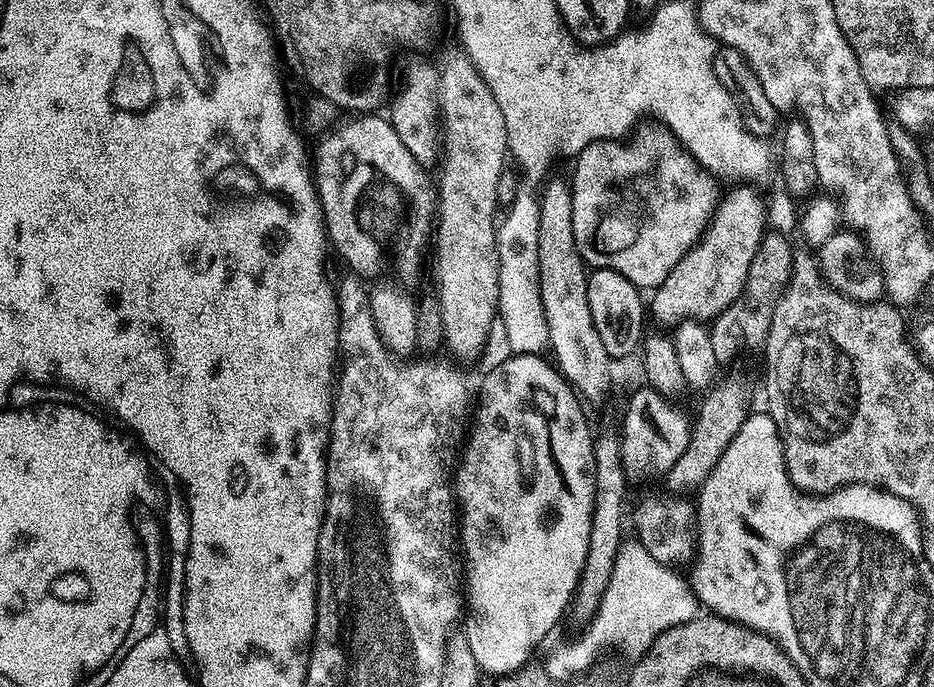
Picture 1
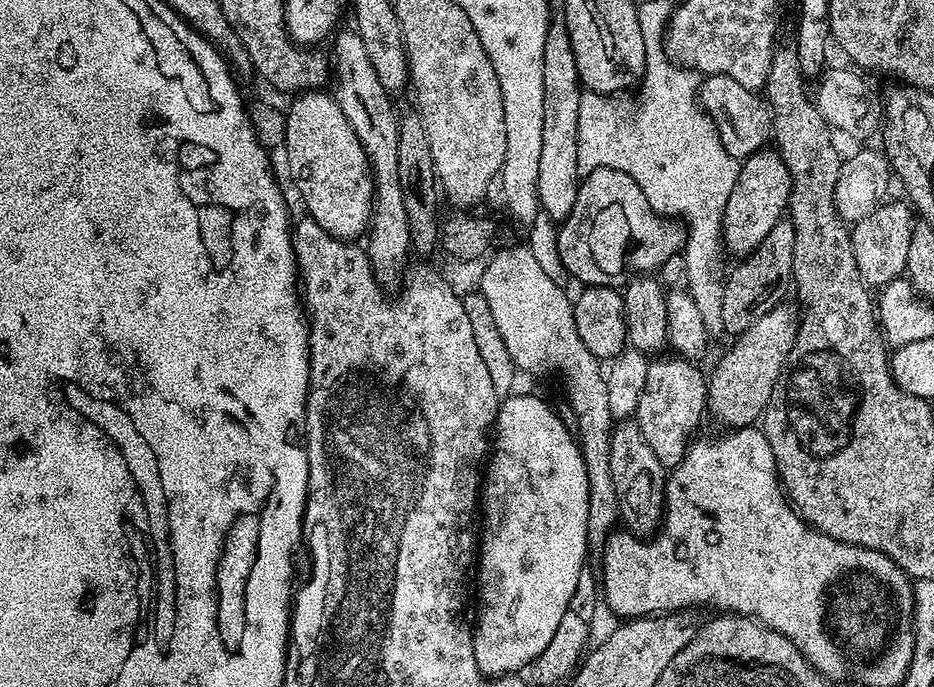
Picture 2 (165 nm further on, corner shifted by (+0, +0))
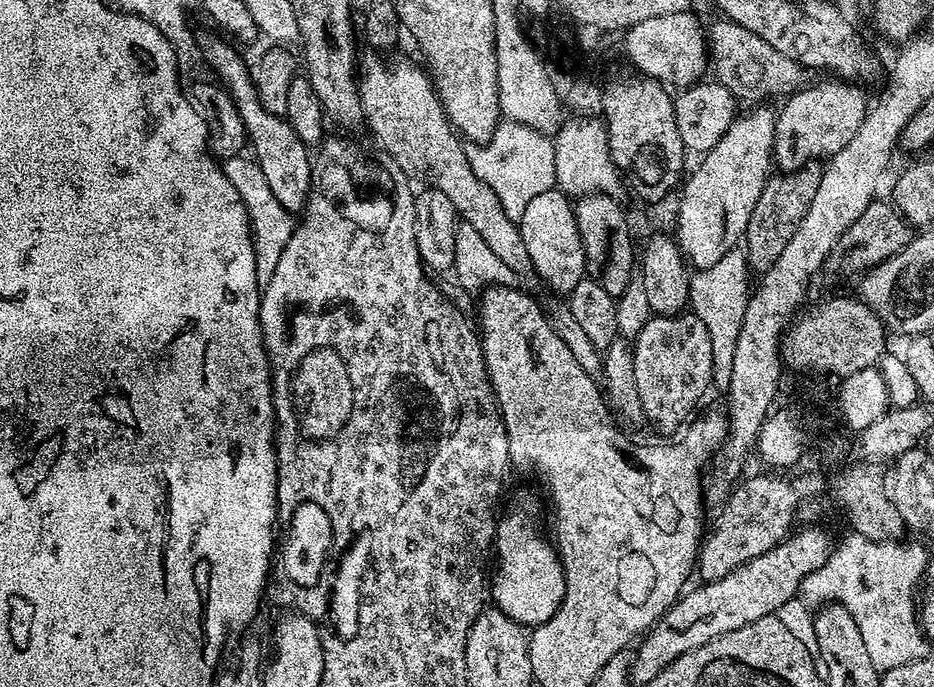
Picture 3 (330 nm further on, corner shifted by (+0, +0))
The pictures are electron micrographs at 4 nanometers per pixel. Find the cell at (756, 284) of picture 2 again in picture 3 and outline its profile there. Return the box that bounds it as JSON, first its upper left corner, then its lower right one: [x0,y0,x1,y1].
[742,167,820,274]

